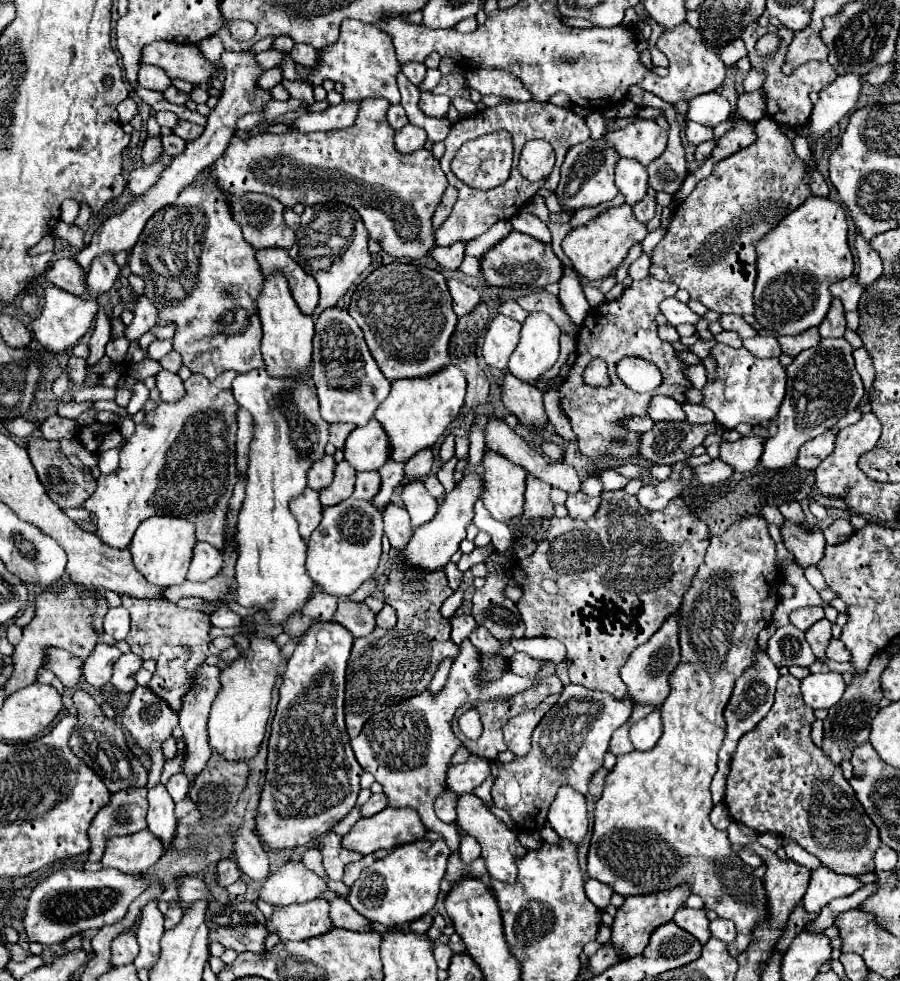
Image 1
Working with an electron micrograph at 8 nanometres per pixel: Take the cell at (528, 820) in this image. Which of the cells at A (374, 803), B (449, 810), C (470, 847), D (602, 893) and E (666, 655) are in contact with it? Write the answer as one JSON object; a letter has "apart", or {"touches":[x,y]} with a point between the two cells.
{"A":"apart","B":"apart","C":"apart","D":"apart","E":{"touches":[632,700]}}

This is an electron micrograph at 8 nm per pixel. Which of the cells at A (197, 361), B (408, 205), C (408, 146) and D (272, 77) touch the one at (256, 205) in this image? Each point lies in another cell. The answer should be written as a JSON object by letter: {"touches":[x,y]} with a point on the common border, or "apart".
{"A":{"touches":[239,225]},"B":{"touches":[258,193]},"C":"apart","D":"apart"}

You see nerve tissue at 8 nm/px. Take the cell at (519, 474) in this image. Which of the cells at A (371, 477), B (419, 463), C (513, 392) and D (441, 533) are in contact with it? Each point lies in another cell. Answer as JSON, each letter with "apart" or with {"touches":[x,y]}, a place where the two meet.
{"A":"apart","B":"apart","C":"apart","D":{"touches":[483,486]}}

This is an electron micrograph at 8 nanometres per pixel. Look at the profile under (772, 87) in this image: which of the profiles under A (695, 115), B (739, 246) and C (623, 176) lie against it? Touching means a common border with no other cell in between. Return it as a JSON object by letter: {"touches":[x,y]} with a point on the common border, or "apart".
{"A":"apart","B":{"touches":[772,120]},"C":"apart"}

